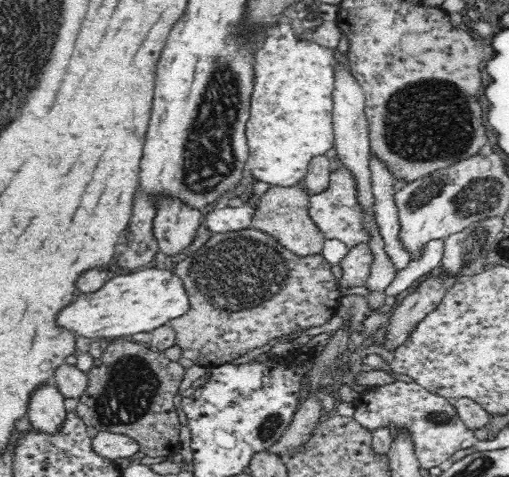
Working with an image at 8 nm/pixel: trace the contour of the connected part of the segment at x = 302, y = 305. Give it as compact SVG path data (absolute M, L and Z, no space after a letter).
M252 227L239 231L213 234L207 243L201 244L201 248L193 252L191 256L187 256L187 258L183 258L180 262L175 263L175 268L171 270L171 273L175 273L183 282L183 287L187 290L186 294L189 300L189 310L187 310L185 314L182 314L181 317L174 318L174 320L168 322L169 326L175 331L177 346L180 346L183 349L183 356L189 358L189 360L193 360L195 365L202 367L217 367L255 350L255 348L259 348L259 346L267 344L274 338L327 324L327 322L333 318L333 315L336 314L338 304L341 302L341 297L343 296L339 290L340 284L337 284L335 278L331 274L331 267L331 264L327 263L321 254L299 257L297 254L291 253L291 251L283 247L283 245L269 234L263 233L263 231L256 230Z

